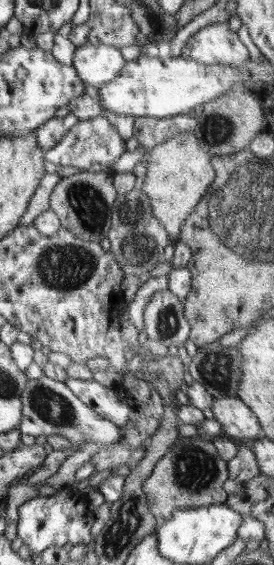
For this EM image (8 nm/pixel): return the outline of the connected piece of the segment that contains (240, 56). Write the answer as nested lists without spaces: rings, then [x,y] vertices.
[[[216,22],[201,27],[192,34],[181,49],[180,56],[204,65],[240,65],[247,58],[245,46],[237,34],[227,30],[227,22]]]

